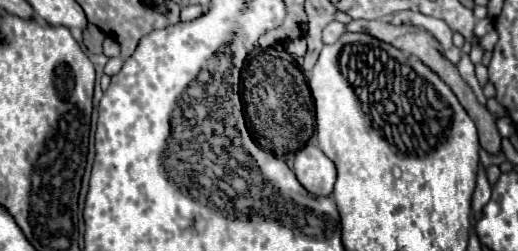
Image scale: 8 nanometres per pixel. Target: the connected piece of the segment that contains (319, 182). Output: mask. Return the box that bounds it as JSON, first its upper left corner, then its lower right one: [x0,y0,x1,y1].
[295,143,335,195]

